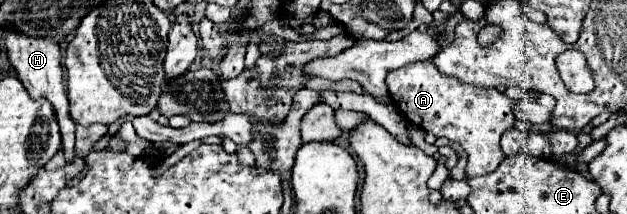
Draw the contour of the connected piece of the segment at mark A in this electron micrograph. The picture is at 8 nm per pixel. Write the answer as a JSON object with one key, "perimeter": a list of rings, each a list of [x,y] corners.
{"perimeter":[[[433,61],[411,63],[401,69],[389,71],[387,87],[393,103],[399,107],[409,123],[433,133],[435,137],[447,137],[449,141],[463,147],[463,151],[467,153],[465,173],[469,177],[493,173],[505,159],[499,139],[509,127],[513,127],[515,121],[515,101],[509,99],[505,93],[499,93],[497,89],[469,87],[459,79],[441,75]]]}

